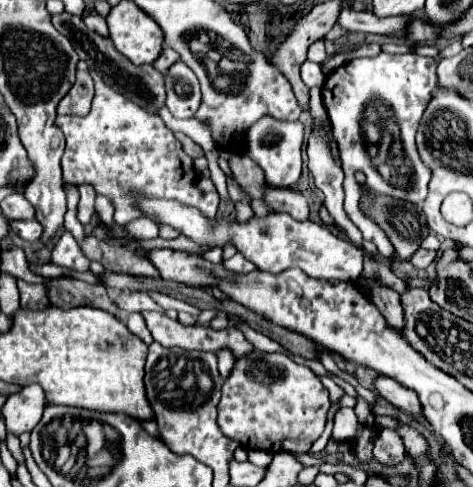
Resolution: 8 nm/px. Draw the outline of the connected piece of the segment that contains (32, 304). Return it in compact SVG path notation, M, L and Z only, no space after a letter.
M17 278L17 288L19 288L19 294L21 294L21 308L37 310L37 308L49 306L43 284L29 284L29 282Z

